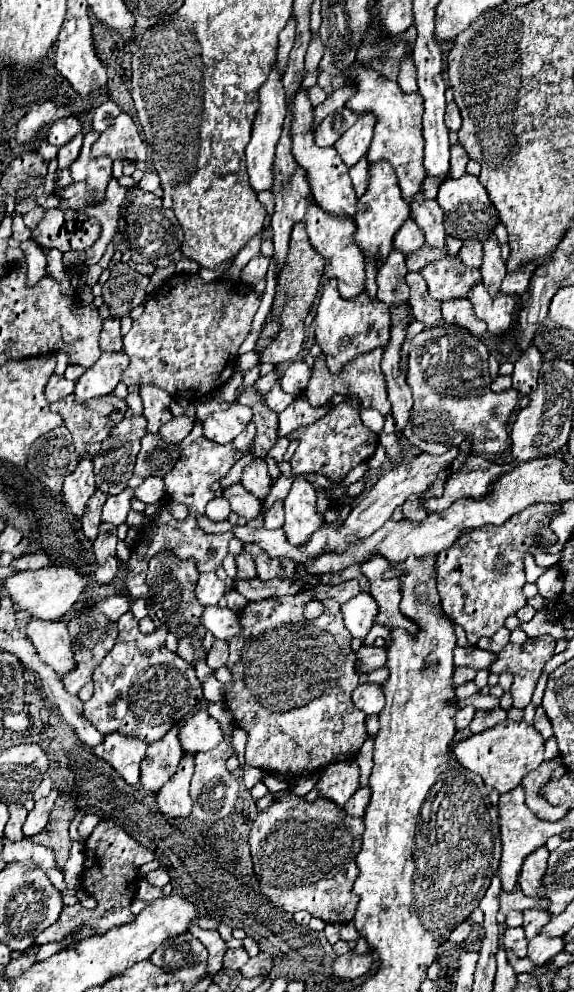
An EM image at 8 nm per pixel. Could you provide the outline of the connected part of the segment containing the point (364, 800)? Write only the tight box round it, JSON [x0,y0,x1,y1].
[345,786,371,816]

